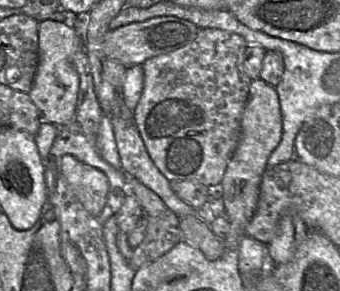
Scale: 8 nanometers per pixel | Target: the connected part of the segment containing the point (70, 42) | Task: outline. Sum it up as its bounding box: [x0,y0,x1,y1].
[28,20,84,127]

